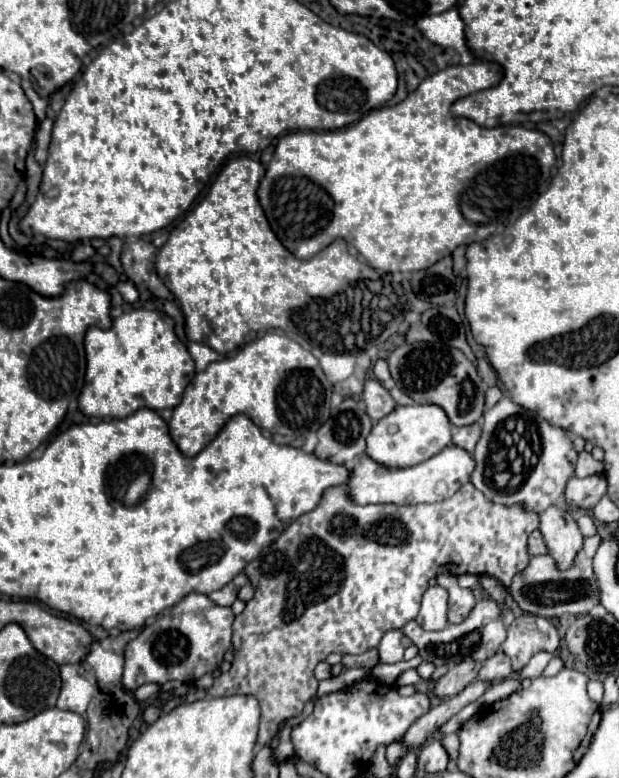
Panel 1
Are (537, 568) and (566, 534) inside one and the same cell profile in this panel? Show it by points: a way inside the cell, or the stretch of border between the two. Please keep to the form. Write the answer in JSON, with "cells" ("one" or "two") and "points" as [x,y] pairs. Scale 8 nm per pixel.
{"cells":"two","points":[[548,554],[553,558],[559,570],[567,571],[574,565],[575,558],[583,547],[584,538]]}

